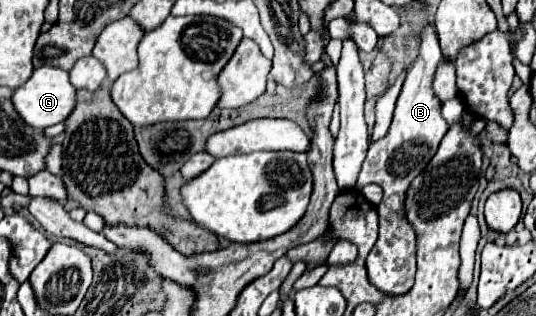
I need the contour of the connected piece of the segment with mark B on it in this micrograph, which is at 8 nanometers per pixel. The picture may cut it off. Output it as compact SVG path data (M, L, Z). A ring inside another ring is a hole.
M427 26L421 34L421 52L415 64L409 68L401 94L397 98L397 108L393 114L393 124L385 138L369 146L357 188L367 184L379 184L383 188L383 200L377 206L379 214L379 240L367 256L367 274L379 292L389 296L401 296L413 288L415 280L415 232L405 216L405 192L415 176L419 176L429 160L435 156L441 138L445 136L449 124L441 116L441 100L435 96L431 84L441 62L441 48L433 26Z

